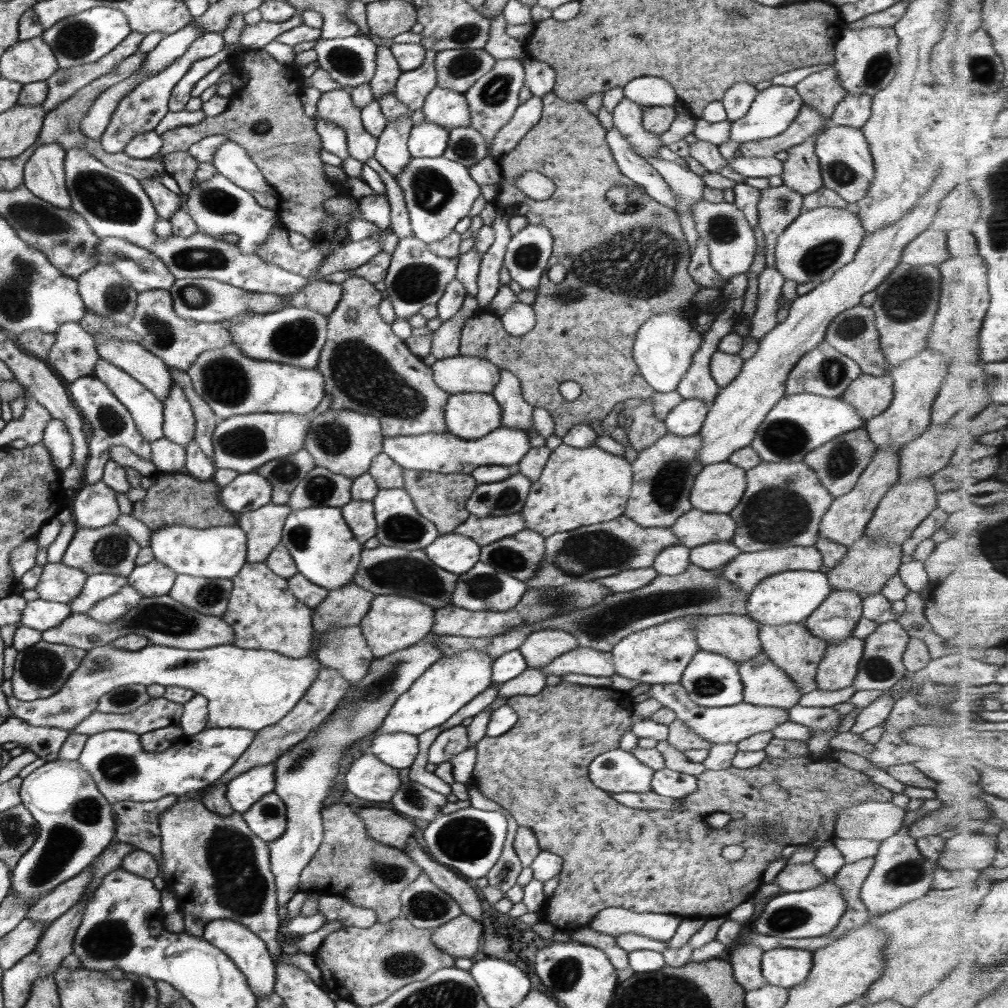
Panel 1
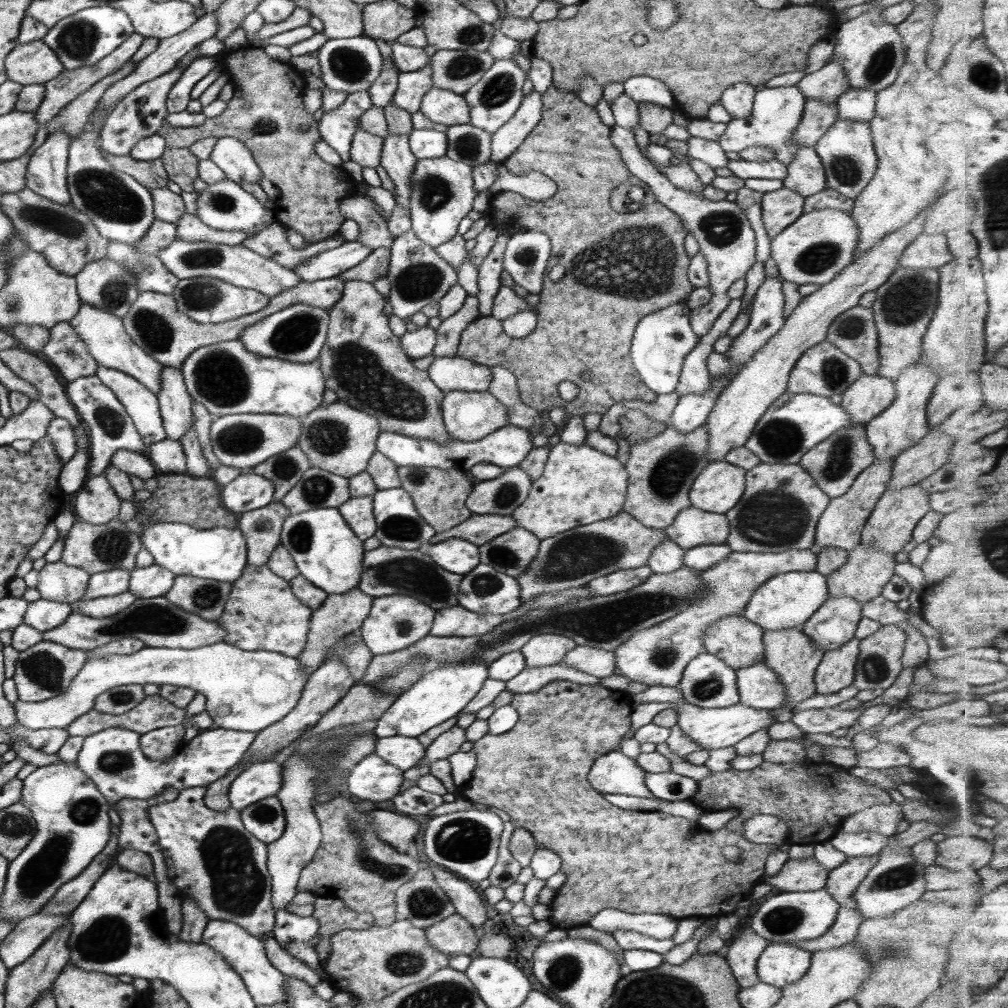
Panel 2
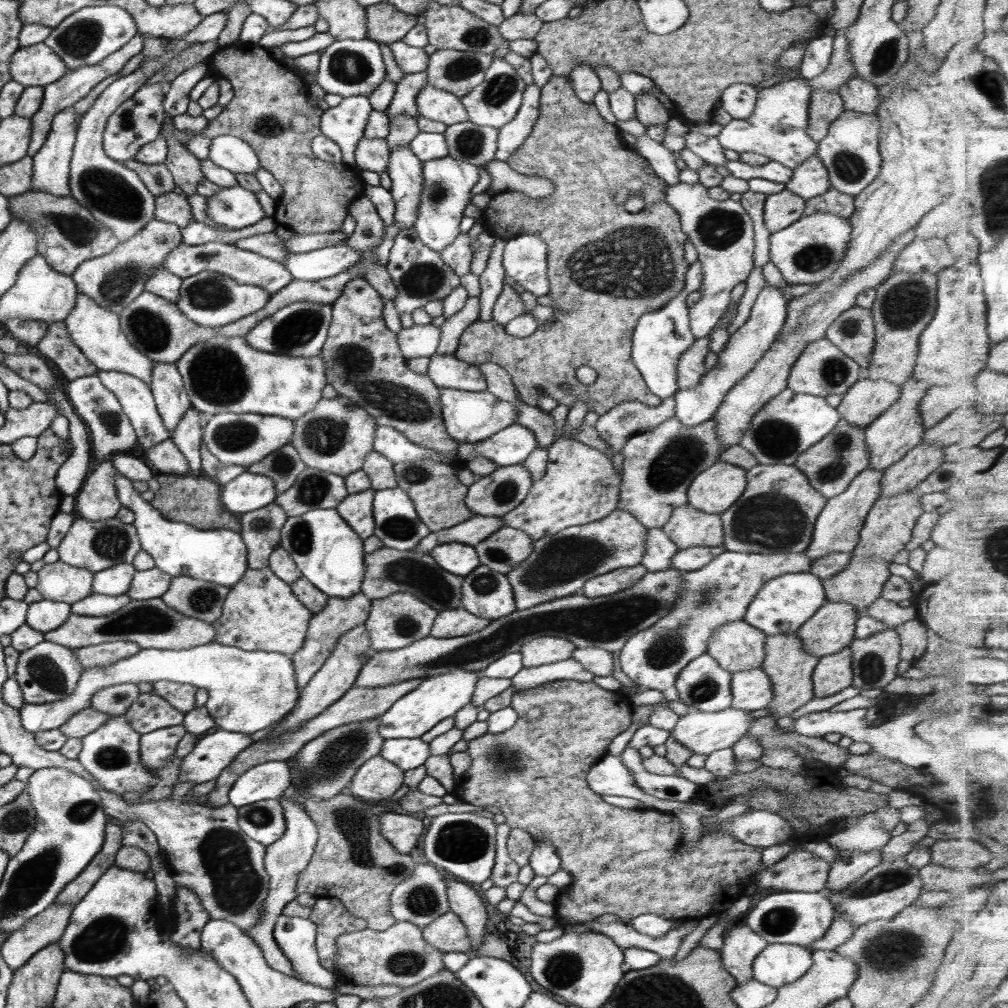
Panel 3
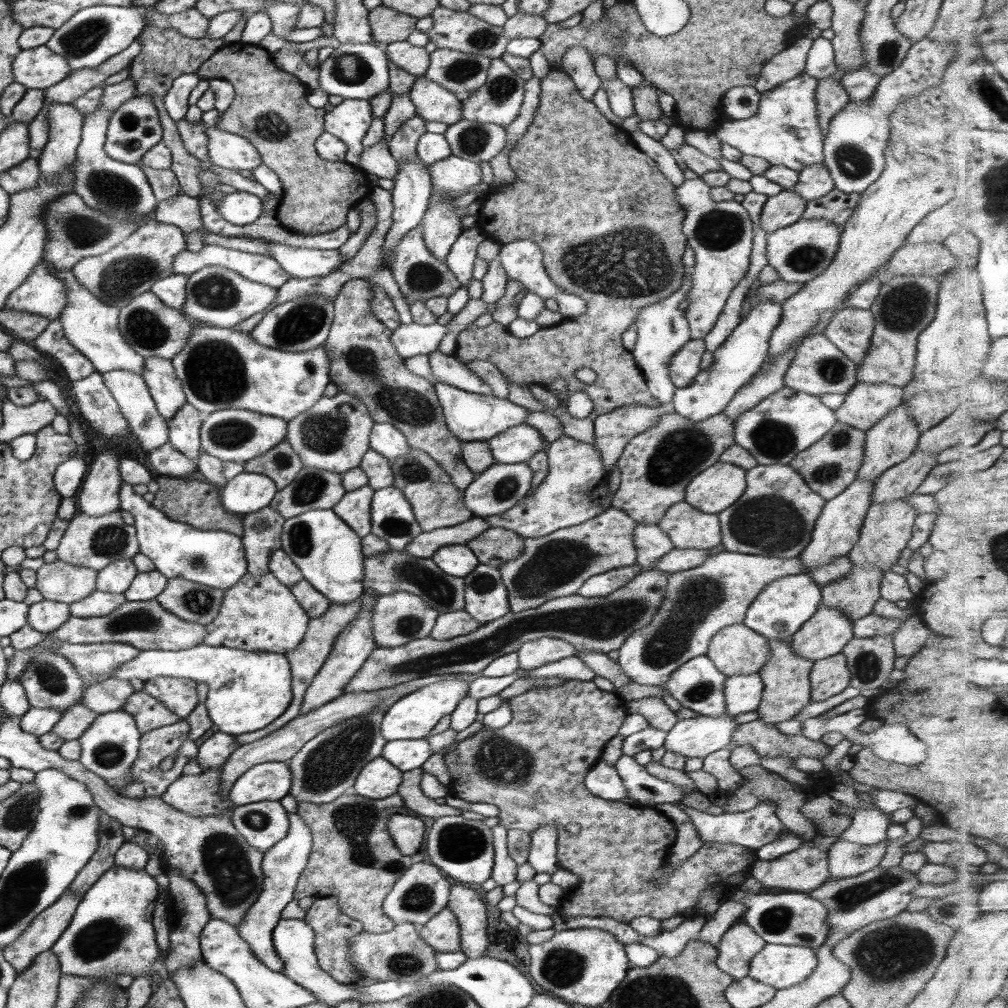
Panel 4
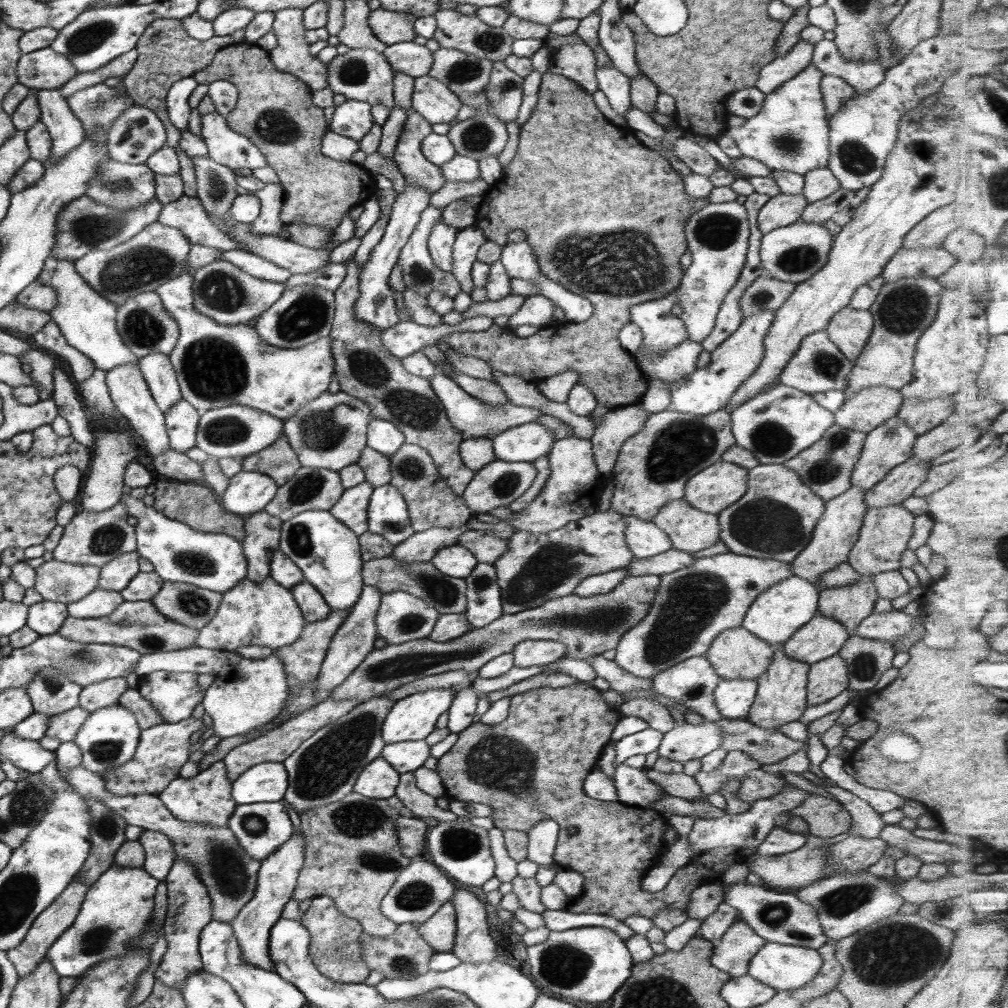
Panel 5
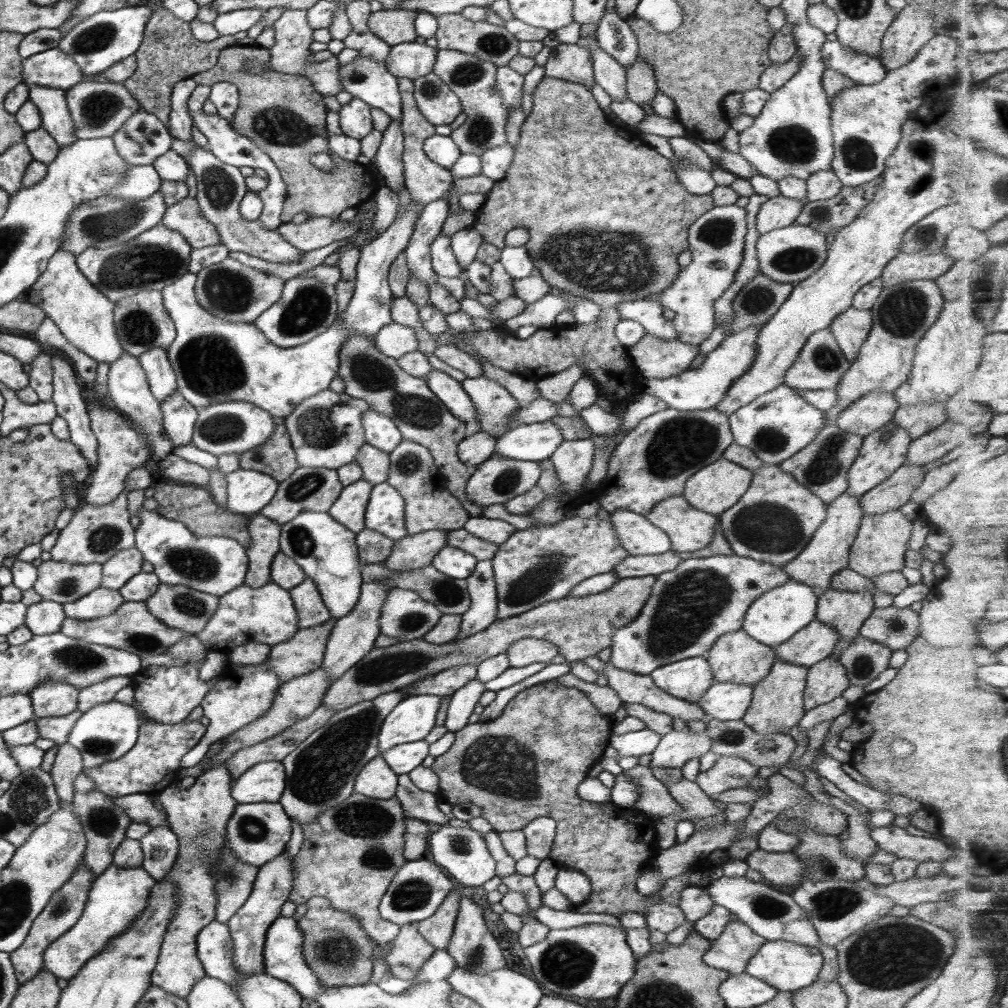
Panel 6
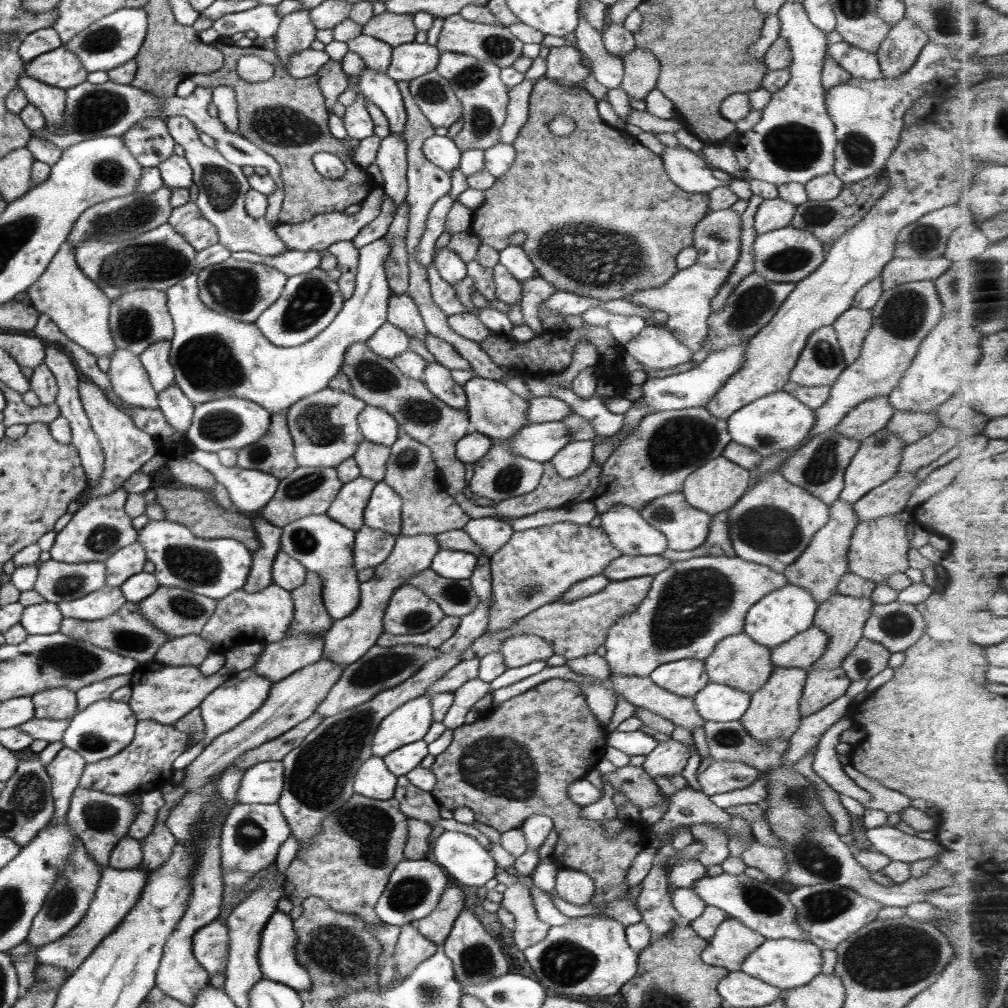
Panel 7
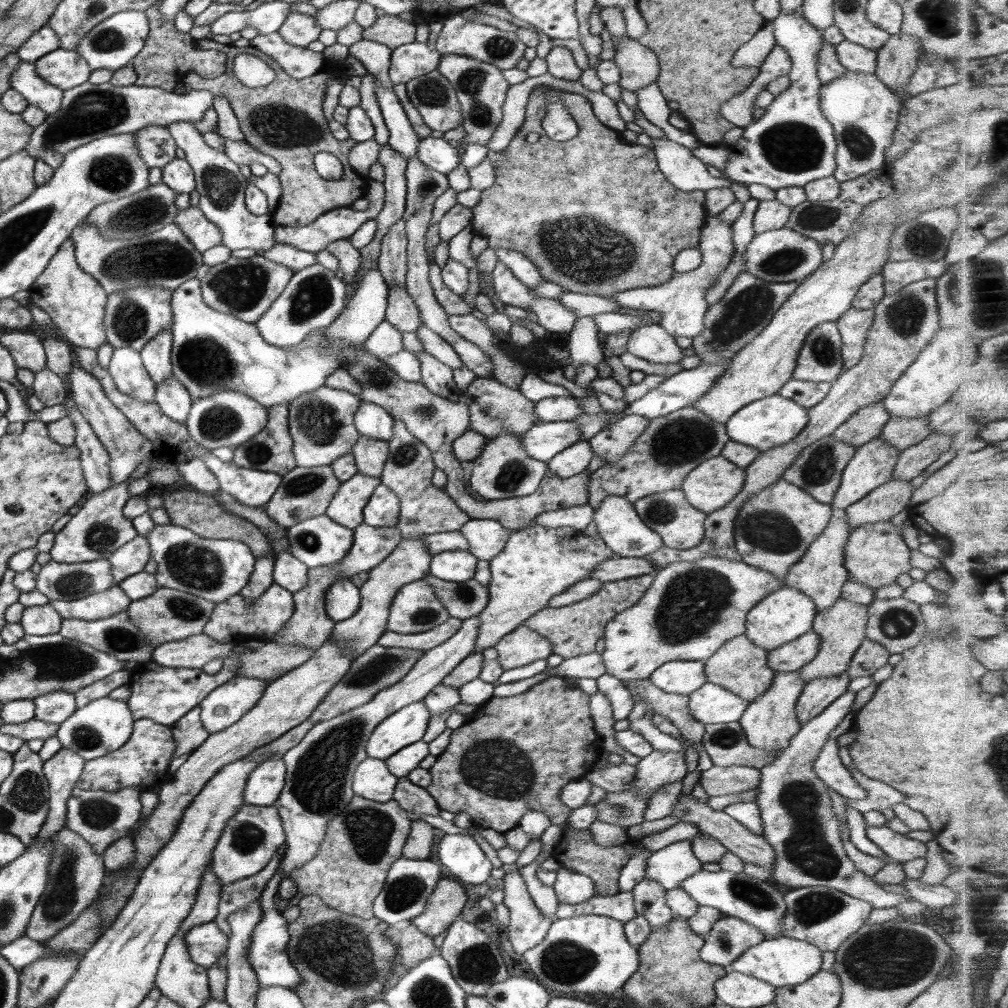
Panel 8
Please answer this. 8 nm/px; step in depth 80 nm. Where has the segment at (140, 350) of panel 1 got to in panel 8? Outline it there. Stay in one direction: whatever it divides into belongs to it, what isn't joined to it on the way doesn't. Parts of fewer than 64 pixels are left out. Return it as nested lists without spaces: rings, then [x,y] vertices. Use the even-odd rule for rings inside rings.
[[[71,237],[60,245],[58,252],[28,292],[30,301],[50,316],[53,329],[70,345],[98,350],[103,342],[107,342],[104,329],[107,295],[102,286],[78,266]]]

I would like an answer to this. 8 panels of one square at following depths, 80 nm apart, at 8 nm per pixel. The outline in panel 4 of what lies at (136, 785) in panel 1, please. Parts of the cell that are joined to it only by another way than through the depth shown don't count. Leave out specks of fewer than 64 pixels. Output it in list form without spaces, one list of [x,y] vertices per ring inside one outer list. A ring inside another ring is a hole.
[[[115,710],[98,715],[86,732],[78,738],[81,745],[79,762],[96,776],[100,776],[106,784],[115,789],[132,782],[132,766],[139,754],[139,739],[142,733],[138,732],[134,717],[124,710]],[[222,732],[208,733],[199,741],[198,755],[194,757],[204,772],[218,770],[226,764],[232,752],[238,748],[236,736]]]

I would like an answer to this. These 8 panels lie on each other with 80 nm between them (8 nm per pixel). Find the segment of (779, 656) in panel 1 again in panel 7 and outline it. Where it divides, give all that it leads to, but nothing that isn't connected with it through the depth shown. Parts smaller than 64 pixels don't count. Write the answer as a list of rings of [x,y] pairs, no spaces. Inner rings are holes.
[[[774,667],[766,684],[751,694],[749,707],[739,720],[755,740],[790,739],[801,721],[800,699],[808,676],[807,669]]]

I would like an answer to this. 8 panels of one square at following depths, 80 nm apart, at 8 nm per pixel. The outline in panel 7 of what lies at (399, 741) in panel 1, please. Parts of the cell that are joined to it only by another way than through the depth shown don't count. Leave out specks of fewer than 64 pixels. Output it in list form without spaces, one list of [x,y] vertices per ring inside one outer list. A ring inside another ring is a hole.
[[[423,740],[400,746],[400,748],[388,752],[383,757],[390,773],[396,777],[406,775],[408,772],[417,768],[421,761],[428,755],[428,746]]]

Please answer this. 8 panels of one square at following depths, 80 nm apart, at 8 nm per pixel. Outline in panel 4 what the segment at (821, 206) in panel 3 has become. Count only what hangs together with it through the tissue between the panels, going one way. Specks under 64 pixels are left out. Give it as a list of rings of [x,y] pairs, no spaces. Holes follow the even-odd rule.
[[[835,188],[826,196],[807,201],[801,218],[825,218],[838,225],[844,224],[852,216],[860,197],[861,193],[848,194]]]

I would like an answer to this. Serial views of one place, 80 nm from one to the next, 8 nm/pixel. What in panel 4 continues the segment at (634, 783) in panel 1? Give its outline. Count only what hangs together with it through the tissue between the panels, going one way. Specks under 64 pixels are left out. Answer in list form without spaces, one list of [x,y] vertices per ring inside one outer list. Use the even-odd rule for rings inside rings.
[[[599,760],[585,777],[585,787],[592,795],[608,801],[620,801],[628,798],[628,791],[618,777],[616,766],[608,765],[606,761]]]

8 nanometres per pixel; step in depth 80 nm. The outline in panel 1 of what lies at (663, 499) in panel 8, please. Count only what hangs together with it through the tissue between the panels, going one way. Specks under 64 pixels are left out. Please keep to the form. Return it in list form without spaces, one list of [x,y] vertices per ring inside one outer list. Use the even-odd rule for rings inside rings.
[[[692,508],[676,519],[670,531],[678,537],[680,545],[691,549],[701,544],[730,541],[737,528],[729,514]]]

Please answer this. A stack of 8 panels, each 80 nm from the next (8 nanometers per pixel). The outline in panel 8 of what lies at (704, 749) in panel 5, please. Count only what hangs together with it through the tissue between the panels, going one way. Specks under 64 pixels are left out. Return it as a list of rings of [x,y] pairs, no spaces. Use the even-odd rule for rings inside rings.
[[[654,750],[649,756],[642,758],[636,766],[636,779],[633,780],[630,790],[626,792],[610,792],[604,796],[604,799],[595,804],[597,820],[608,822],[608,824],[616,824],[628,830],[635,824],[640,824],[644,820],[644,811],[646,811],[649,798],[656,794],[658,788],[671,782],[678,782],[685,778],[685,754],[682,752],[664,752]]]

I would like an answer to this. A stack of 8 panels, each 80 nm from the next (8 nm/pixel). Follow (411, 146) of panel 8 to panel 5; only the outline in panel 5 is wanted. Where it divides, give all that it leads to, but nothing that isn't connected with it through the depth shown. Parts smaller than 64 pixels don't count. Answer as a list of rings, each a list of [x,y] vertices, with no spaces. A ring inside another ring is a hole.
[[[352,48],[347,54],[338,54],[328,64],[328,82],[335,94],[343,94],[347,99],[383,104],[390,110],[395,107],[392,92],[395,71],[387,63],[384,54],[374,49]]]

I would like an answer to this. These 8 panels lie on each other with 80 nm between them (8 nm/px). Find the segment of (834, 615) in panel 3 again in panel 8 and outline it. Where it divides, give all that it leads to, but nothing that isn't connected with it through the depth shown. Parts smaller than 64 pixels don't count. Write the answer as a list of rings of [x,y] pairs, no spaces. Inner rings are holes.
[[[812,630],[769,651],[768,666],[775,672],[794,672],[808,664],[818,652],[819,636]]]

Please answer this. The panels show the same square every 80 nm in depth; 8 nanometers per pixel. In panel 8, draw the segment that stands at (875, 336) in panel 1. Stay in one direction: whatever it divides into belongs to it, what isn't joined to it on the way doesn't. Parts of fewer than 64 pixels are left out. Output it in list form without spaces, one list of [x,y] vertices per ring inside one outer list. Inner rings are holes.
[[[851,307],[836,321],[841,334],[841,357],[843,372],[856,366],[864,354],[864,345],[870,326],[874,321],[874,309],[860,310]]]

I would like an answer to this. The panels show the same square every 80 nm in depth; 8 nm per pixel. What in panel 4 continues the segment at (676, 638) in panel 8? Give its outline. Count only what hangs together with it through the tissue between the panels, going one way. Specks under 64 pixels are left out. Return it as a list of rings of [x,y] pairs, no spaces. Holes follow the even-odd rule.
[[[720,551],[710,555],[701,565],[685,571],[667,574],[666,594],[656,615],[650,623],[629,637],[618,649],[618,664],[632,681],[646,686],[659,686],[669,679],[670,673],[681,667],[687,660],[707,653],[710,641],[721,628],[742,623],[746,611],[760,591],[773,580],[783,576],[800,574],[804,570],[799,556],[778,558],[777,556],[756,556],[740,552]]]

